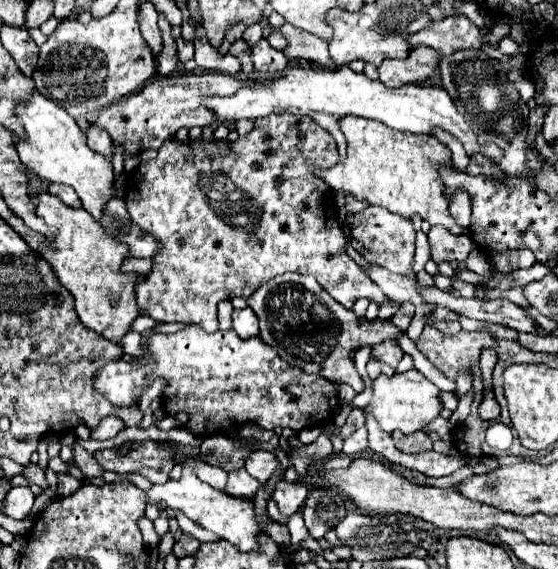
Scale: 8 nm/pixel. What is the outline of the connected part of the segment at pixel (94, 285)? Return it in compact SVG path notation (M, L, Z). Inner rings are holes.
M38 190L36 194L40 200L36 206L36 216L42 216L48 224L58 228L58 234L48 236L48 244L40 246L40 256L50 262L60 284L74 296L74 308L80 322L100 336L118 342L138 316L138 306L134 302L134 282L140 276L120 272L120 264L126 258L126 246L114 242L114 238L110 238L86 210L74 210L50 196L46 190ZM114 294L120 298L116 308L110 306Z

